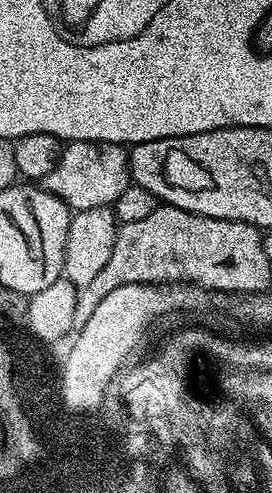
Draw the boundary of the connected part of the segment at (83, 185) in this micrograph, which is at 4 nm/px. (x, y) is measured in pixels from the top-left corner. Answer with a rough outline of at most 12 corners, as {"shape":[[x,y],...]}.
{"shape":[[70,140],[44,189],[71,211],[132,185],[120,142]]}

